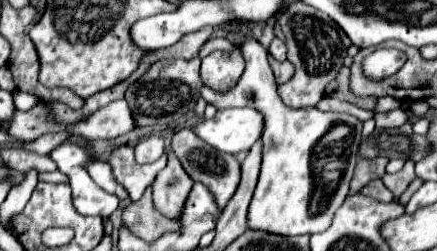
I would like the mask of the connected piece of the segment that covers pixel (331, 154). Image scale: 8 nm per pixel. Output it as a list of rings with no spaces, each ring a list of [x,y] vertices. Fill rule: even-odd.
[[[243,35],[239,41],[247,61],[245,73],[237,87],[225,95],[203,89],[203,97],[217,109],[223,107],[253,107],[265,115],[263,131],[263,165],[259,183],[255,187],[247,229],[265,231],[273,235],[313,235],[331,225],[335,211],[341,207],[349,193],[353,169],[359,161],[359,143],[363,123],[347,113],[323,113],[317,107],[289,109],[277,95],[277,83],[267,61],[267,49],[253,37]],[[253,95],[253,97],[251,97]],[[345,125],[349,133],[331,135],[329,131]]]

